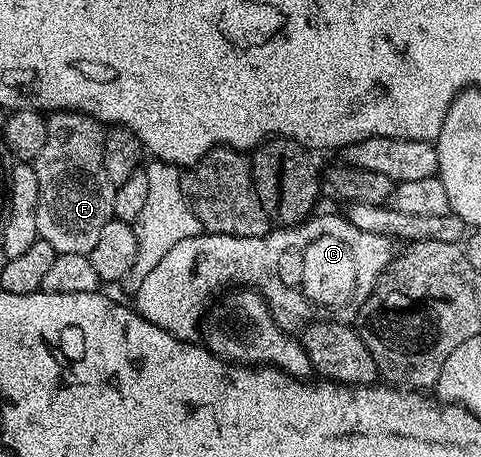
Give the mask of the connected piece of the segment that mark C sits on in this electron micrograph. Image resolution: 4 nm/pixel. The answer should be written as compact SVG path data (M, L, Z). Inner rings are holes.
M325 213L322 217L314 215L300 225L274 228L262 237L232 237L202 231L198 237L175 243L175 247L171 247L171 251L167 251L167 255L163 255L163 259L159 259L155 267L151 267L147 279L143 279L143 283L139 283L137 288L135 308L150 323L163 327L173 337L189 339L197 329L201 304L216 289L224 290L229 286L248 287L256 289L265 298L269 310L278 322L295 320L301 301L306 301L313 309L325 309L326 318L349 323L358 316L361 302L369 298L381 274L393 262L393 247L394 242L388 237L361 231L358 227L353 227L344 215L336 217L333 213Z

